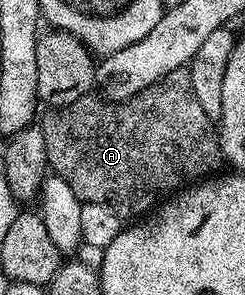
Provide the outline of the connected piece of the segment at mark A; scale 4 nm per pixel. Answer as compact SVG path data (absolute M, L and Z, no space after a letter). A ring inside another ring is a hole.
M188 68L171 71L163 80L141 90L129 101L110 103L97 97L89 95L61 108L54 108L39 121L43 139L47 143L49 169L65 178L82 203L103 203L116 209L122 218L137 219L148 214L170 195L200 182L216 170L213 168L217 164L222 164L218 126L214 118L203 111L195 96Z

